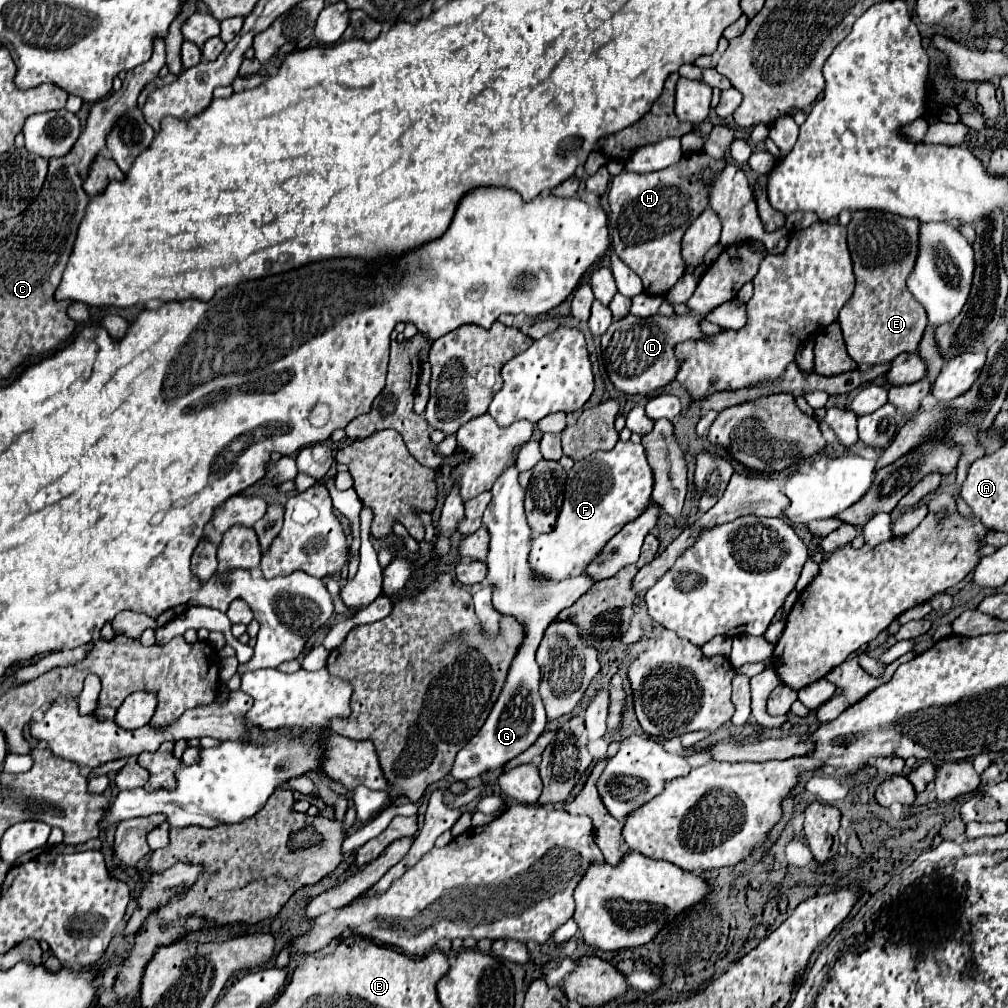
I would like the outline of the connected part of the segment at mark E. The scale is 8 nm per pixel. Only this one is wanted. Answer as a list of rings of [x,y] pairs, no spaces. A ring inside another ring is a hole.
[[[856,211],[852,213],[852,221],[848,225],[848,249],[850,249],[850,255],[852,255],[852,261],[854,261],[854,275],[856,275],[856,289],[854,289],[854,295],[852,299],[842,307],[840,311],[840,329],[842,329],[842,335],[844,335],[844,341],[846,341],[846,347],[848,347],[848,355],[862,367],[862,369],[868,369],[872,365],[878,365],[878,363],[890,363],[896,355],[900,353],[914,353],[924,337],[924,329],[926,329],[926,323],[928,323],[928,317],[926,317],[926,311],[920,303],[916,303],[916,299],[912,297],[912,293],[908,291],[906,287],[906,277],[914,271],[914,261],[918,259],[918,221],[916,219],[906,219],[906,217],[898,217],[898,215],[892,215],[892,213],[884,213],[884,211]]]

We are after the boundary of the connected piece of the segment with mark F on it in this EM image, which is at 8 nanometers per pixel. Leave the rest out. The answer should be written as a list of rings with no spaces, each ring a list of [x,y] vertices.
[[[618,441],[612,451],[596,451],[574,463],[568,471],[566,497],[558,521],[550,533],[530,539],[530,567],[538,579],[570,579],[586,571],[586,565],[602,553],[604,545],[628,521],[636,519],[652,493],[652,469],[642,445]]]

